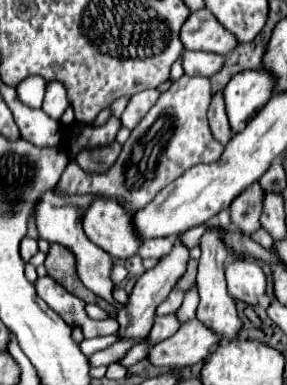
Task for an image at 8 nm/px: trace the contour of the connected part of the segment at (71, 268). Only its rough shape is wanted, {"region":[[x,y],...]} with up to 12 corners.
{"region":[[50,244],[44,266],[68,292],[98,304],[116,318],[114,306],[86,290],[76,258],[66,246]]}

